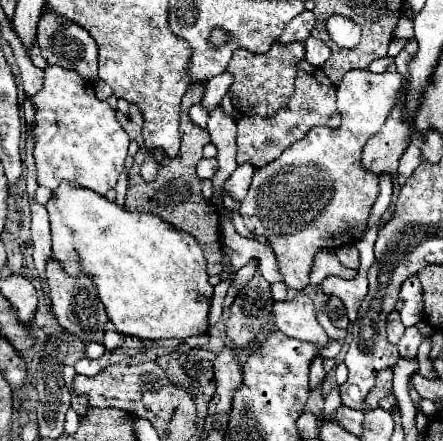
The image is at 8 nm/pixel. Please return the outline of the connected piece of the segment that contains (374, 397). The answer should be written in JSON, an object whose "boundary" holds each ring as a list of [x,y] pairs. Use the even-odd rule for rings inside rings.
{"boundary":[[[392,369],[381,370],[376,376],[375,386],[373,390],[367,394],[367,406],[365,408],[377,408],[377,402],[381,398],[385,398],[389,391],[392,391],[392,379],[393,371]],[[373,402],[373,404],[371,404]]]}

